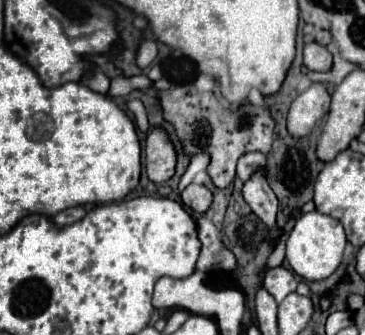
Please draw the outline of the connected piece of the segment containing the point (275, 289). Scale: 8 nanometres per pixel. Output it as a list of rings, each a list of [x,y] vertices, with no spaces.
[[[286,267],[270,269],[262,281],[262,287],[276,299],[276,303],[282,303],[282,299],[288,293],[296,291],[296,285],[298,285],[298,281],[296,281],[294,273]]]

